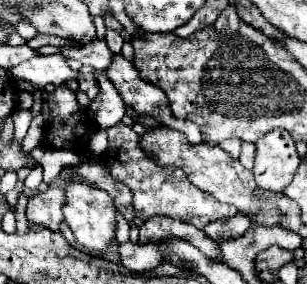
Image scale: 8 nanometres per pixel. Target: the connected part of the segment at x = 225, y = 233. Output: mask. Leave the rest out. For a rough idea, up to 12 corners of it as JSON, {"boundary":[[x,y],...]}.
{"boundary":[[246,214],[204,228],[212,240],[242,236],[252,226]]}

